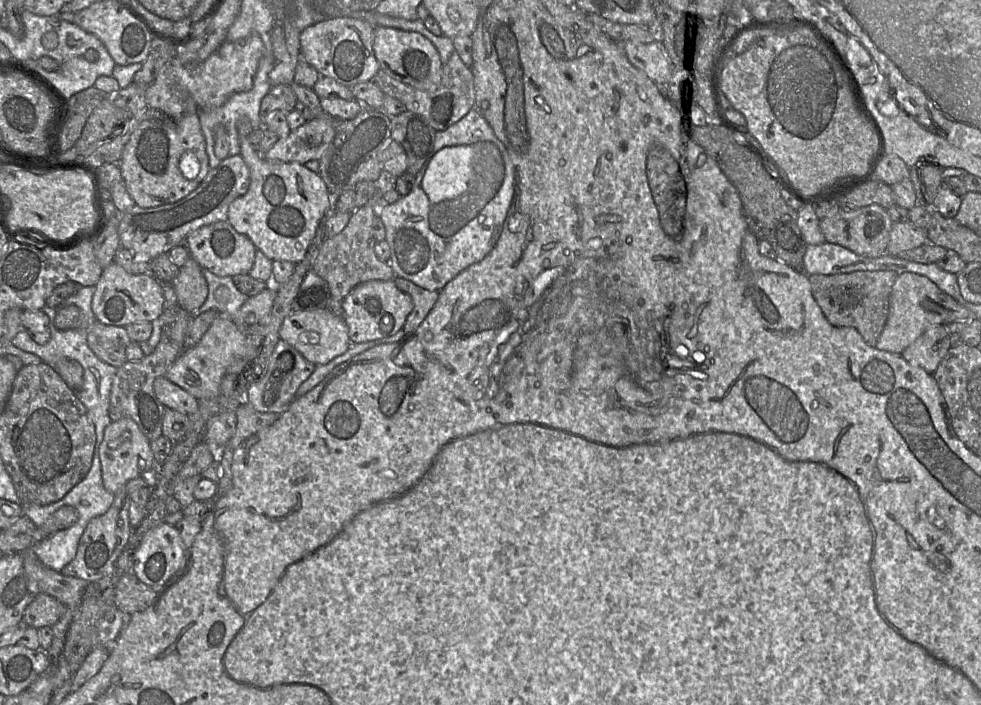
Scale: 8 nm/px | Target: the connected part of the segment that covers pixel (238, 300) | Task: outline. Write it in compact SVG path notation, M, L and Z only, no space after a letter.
M202 268L202 274L207 281L208 296L200 308L189 313L194 317L214 310L221 315L234 318L248 297L236 288L231 276L219 277L206 268Z

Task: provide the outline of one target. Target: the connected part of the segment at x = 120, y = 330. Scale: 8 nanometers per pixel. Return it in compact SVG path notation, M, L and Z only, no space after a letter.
M96 321L87 334L87 343L99 359L119 368L127 361L126 349L131 339L124 326Z

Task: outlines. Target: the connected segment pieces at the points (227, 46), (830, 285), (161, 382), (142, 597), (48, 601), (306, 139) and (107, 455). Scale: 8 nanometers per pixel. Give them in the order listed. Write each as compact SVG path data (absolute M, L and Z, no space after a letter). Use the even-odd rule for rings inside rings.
M252 35L238 41L224 40L215 52L196 66L185 66L176 56L159 70L153 82L146 87L147 107L161 111L170 119L179 119L184 114L184 95L191 97L199 109L219 107L232 95L252 88L263 53L261 38Z
M890 270L854 271L808 276L812 295L828 322L835 327L856 329L868 346L875 347L888 318L890 293L898 273ZM848 296L856 296L855 306L848 306Z
M166 376L155 379L154 392L166 408L188 415L195 414L199 408L199 401L194 396L171 382Z
M131 571L120 576L115 594L115 607L127 617L151 607L158 599L159 588L142 582Z
M39 593L24 610L22 623L35 629L52 627L65 612L66 606L59 600Z
M312 119L291 131L262 156L269 161L305 164L322 157L335 137L332 120Z
M131 418L113 421L106 427L100 445L100 461L103 486L114 495L129 480L137 477L150 478L150 474L157 467L151 450L151 441Z

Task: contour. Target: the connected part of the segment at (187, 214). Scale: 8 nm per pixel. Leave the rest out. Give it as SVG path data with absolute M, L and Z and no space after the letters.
M228 156L217 167L210 168L197 188L180 201L153 208L134 205L121 214L118 223L120 246L134 252L136 262L150 262L184 243L189 234L202 226L227 221L229 204L243 196L249 184L250 171L242 156Z

